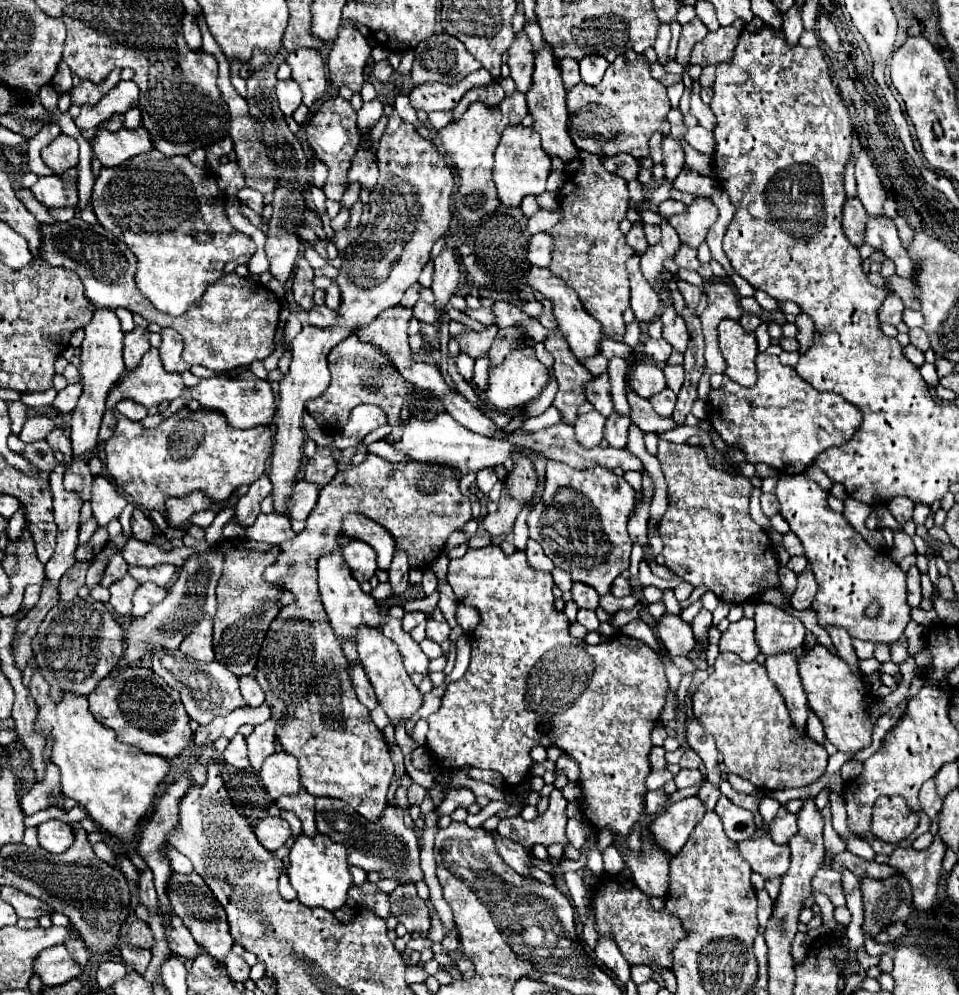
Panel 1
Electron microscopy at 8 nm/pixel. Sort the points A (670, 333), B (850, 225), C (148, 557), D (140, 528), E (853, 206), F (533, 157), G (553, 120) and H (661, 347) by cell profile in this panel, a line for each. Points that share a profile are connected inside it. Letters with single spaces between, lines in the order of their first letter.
A
B E
C
D
F
G
H

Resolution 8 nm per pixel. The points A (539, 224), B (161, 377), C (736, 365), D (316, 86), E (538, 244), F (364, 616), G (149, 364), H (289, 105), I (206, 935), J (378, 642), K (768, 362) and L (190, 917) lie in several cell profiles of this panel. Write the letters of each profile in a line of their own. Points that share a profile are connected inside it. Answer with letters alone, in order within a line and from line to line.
A
B G
C
D
E
F
H
I L
J
K

